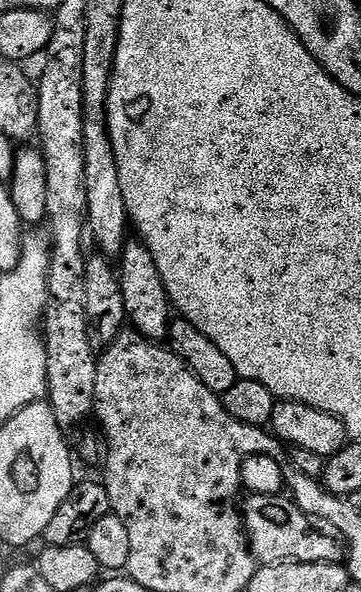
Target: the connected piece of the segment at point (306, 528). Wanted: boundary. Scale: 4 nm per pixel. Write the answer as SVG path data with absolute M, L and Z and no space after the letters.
M251 495L247 500L242 505L244 531L248 534L248 546L260 565L277 565L283 561L340 563L345 560L345 546L331 532L317 527L312 518L292 502L291 496Z

